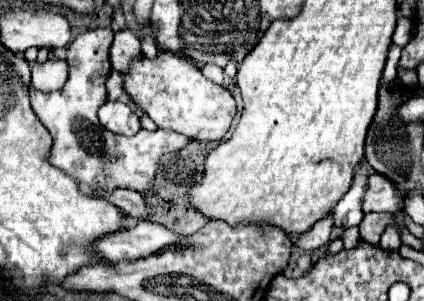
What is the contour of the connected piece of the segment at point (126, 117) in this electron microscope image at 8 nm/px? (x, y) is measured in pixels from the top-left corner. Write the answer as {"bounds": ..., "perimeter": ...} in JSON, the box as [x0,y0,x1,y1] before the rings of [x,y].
{"bounds":[98,102,140,136],"perimeter":[[[106,102],[100,110],[98,110],[98,118],[100,122],[114,134],[122,134],[122,136],[134,136],[140,130],[140,120],[134,114],[134,110],[124,104],[124,102]]]}

